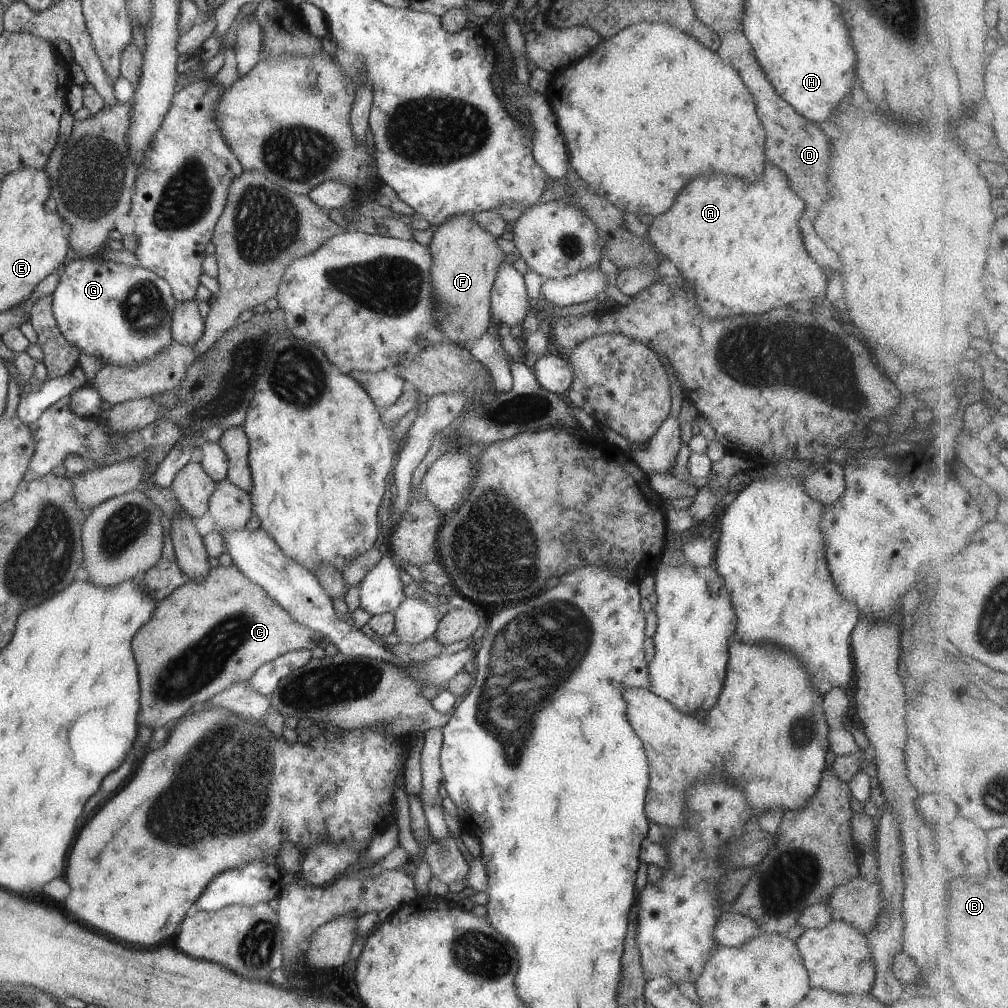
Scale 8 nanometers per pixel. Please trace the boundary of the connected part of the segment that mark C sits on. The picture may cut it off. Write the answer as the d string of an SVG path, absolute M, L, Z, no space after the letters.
M234 566L210 568L204 582L188 580L174 588L169 596L157 603L152 618L138 628L132 638L133 654L139 672L139 726L164 726L172 719L186 716L195 705L224 692L236 682L249 680L260 666L297 649L312 651L323 645L322 634L298 624L280 604L276 604L264 588L252 584Z

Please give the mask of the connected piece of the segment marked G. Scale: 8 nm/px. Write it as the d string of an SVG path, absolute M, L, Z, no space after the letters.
M90 258L79 259L62 267L58 287L52 296L54 316L64 338L76 346L81 355L92 354L102 358L104 365L140 364L174 343L170 336L170 322L177 301L173 298L170 284L144 267Z

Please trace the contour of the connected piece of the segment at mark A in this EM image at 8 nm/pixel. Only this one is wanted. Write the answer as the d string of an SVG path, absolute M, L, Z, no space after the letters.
M768 168L756 184L748 184L736 176L698 176L684 186L666 212L654 218L647 236L656 252L662 254L664 261L669 262L693 288L697 307L706 319L760 315L796 300L826 304L827 272L809 255L799 227L800 217L804 217L807 206L792 192L780 169Z

